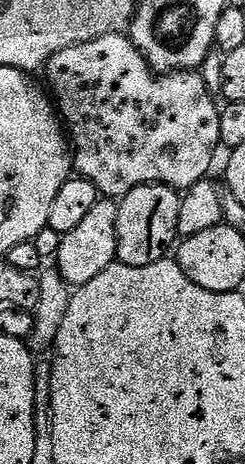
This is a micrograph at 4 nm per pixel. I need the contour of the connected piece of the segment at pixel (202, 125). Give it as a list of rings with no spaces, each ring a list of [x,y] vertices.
[[[115,32],[106,35],[105,38],[96,38],[92,42],[73,47],[72,54],[78,58],[66,58],[70,56],[55,56],[46,63],[44,74],[50,77],[49,93],[52,101],[68,131],[68,141],[72,147],[72,166],[77,177],[86,178],[90,181],[99,195],[110,200],[121,200],[125,194],[132,192],[141,186],[170,186],[173,190],[185,192],[198,182],[207,177],[210,165],[214,162],[214,153],[220,150],[220,106],[216,98],[208,92],[205,87],[201,73],[179,72],[159,76],[151,70],[146,63],[146,57],[138,51],[129,37]]]

